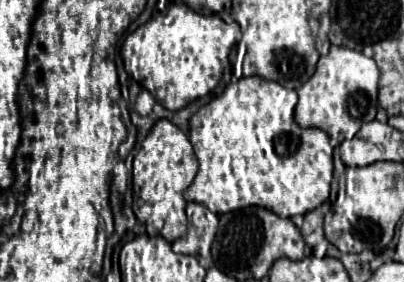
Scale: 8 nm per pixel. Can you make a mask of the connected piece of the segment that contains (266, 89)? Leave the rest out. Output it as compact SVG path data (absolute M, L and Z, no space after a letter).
M252 75L252 77L242 77L236 83L230 83L222 95L218 95L216 99L212 99L204 107L200 107L192 115L189 128L189 140L192 147L194 147L196 157L198 157L200 169L198 169L198 175L196 175L194 183L186 189L186 199L194 201L194 203L200 203L200 205L206 205L212 213L218 213L218 215L228 213L228 211L236 211L236 209L242 209L242 207L256 205L256 207L266 207L266 209L274 211L280 217L292 217L292 215L304 215L304 213L312 211L312 209L320 207L330 195L330 181L333 179L334 169L333 147L328 141L328 135L322 129L302 129L302 127L298 127L298 123L294 121L294 107L296 107L297 101L298 95L294 89L286 89L276 81L266 81L266 79L258 77L258 75Z

